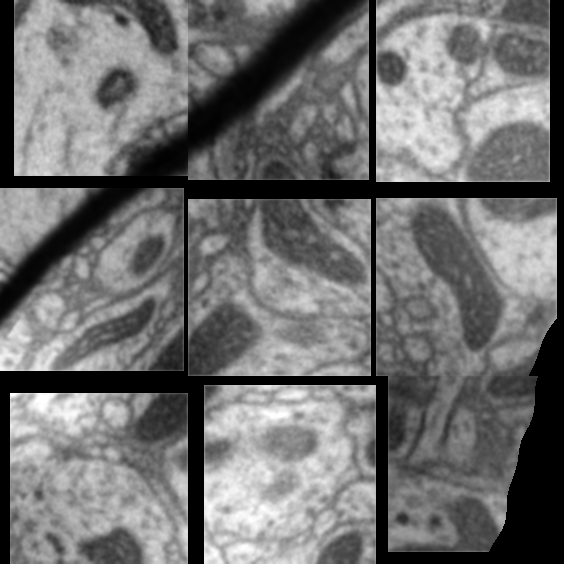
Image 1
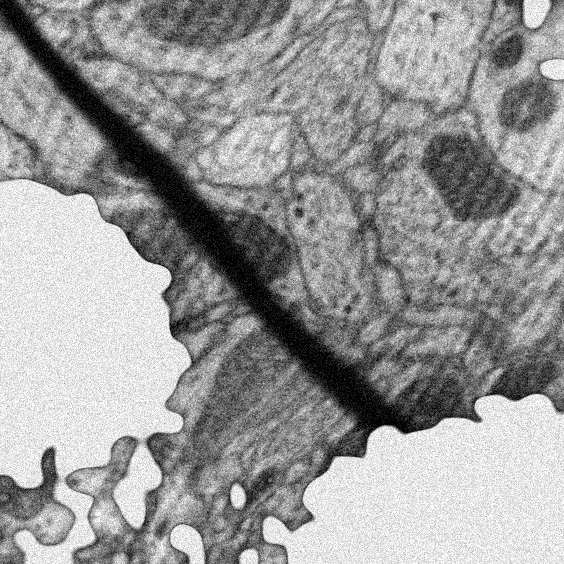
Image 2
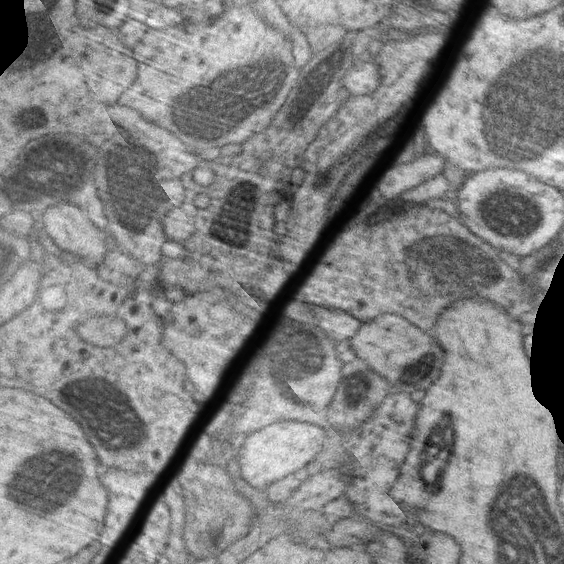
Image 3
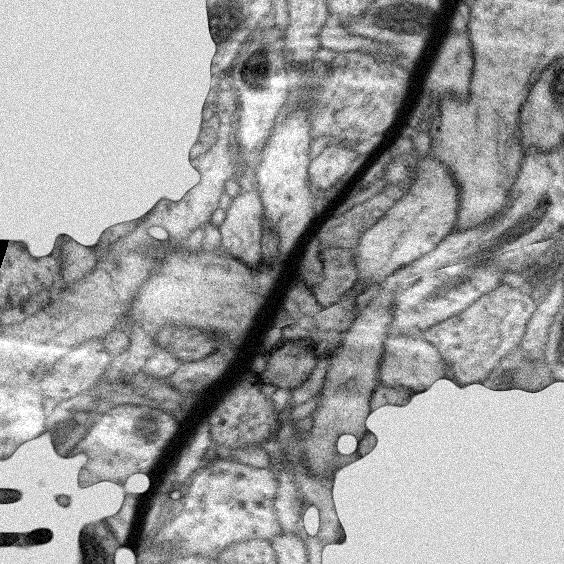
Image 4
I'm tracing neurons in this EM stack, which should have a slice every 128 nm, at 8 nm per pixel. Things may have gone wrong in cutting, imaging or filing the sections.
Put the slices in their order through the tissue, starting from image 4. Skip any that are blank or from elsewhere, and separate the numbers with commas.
4, 1, 3, 2

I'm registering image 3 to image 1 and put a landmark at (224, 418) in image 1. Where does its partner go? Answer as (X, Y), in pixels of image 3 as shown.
(239, 132)

